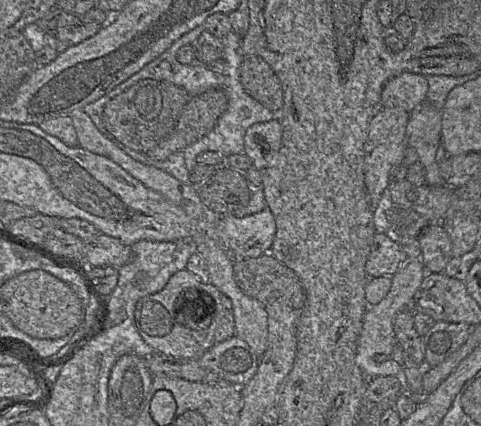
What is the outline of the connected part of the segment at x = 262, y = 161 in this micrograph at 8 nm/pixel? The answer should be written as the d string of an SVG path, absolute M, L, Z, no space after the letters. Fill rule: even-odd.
M276 116L270 121L254 123L244 136L244 151L252 166L262 171L275 160L282 142L282 125Z

